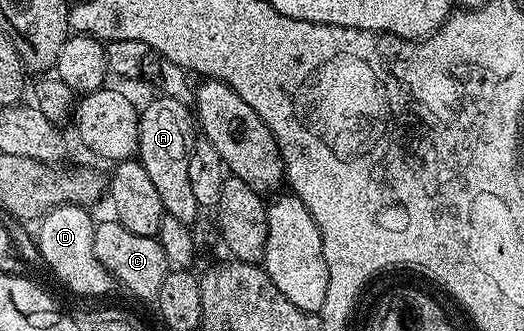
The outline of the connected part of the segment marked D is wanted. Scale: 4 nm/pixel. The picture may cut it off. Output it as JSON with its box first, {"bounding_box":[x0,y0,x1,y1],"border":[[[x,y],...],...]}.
{"bounding_box":[37,205,115,295],"border":[[[63,205],[53,207],[46,215],[42,215],[37,227],[37,247],[41,250],[40,262],[56,267],[57,274],[65,279],[69,286],[75,289],[73,295],[105,295],[115,280],[103,265],[99,265],[99,257],[95,257],[95,241],[93,228],[95,219],[89,216],[90,212],[84,207]]]}

